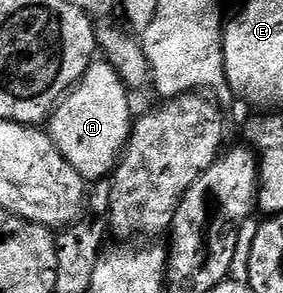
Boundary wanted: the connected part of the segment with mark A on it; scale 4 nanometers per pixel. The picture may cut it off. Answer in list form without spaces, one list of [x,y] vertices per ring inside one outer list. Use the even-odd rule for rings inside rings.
[[[94,60],[86,68],[80,81],[56,103],[56,108],[46,123],[46,133],[51,136],[58,152],[84,177],[85,183],[95,184],[107,179],[116,169],[120,156],[124,153],[125,146],[128,145],[128,138],[132,135],[134,113],[132,114],[128,97],[130,97],[130,91],[118,76],[115,68],[106,60]]]

